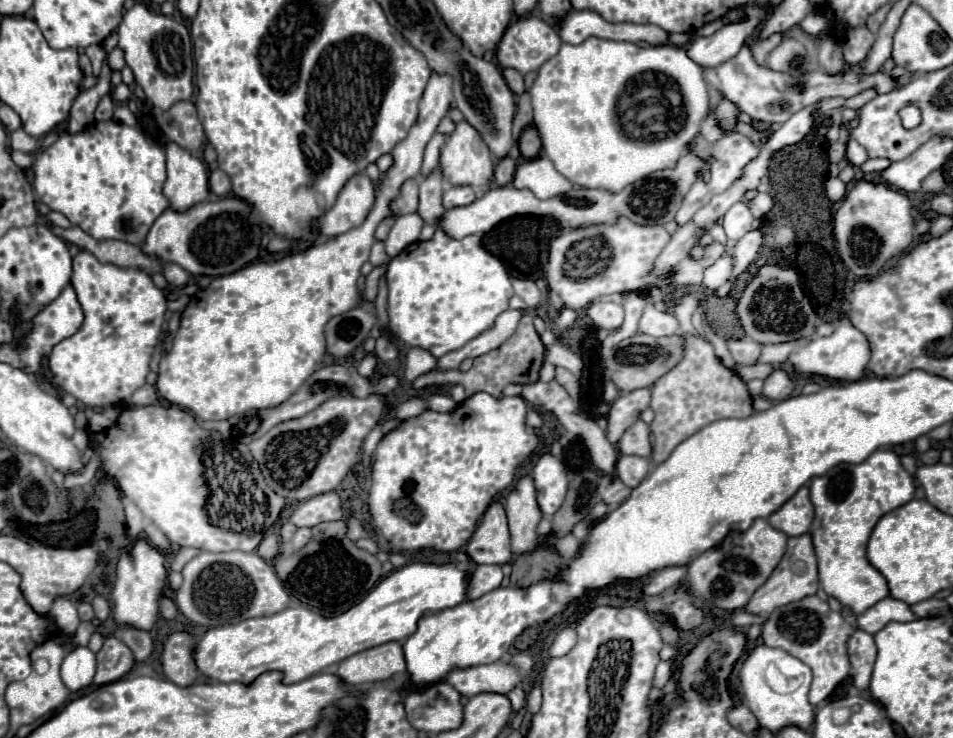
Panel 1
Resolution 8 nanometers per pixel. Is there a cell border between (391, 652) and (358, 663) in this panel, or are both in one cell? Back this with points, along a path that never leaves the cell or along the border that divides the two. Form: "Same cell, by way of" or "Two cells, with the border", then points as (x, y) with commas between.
Same cell, by way of (373, 653)

